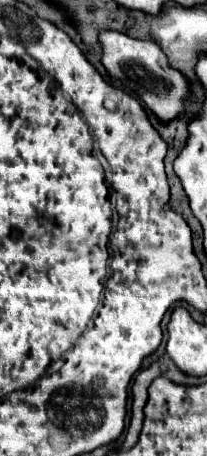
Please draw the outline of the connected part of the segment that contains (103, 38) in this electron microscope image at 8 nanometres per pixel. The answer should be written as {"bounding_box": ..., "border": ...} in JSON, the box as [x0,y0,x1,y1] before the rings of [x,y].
{"bounding_box":[98,29,188,121],"border":[[[112,29],[100,31],[98,41],[102,47],[100,61],[106,67],[110,79],[120,81],[130,91],[134,91],[156,117],[160,117],[162,121],[170,121],[184,111],[186,95],[188,95],[188,81],[180,71],[168,67],[166,55],[154,41],[132,39],[126,33],[112,31]]]}

